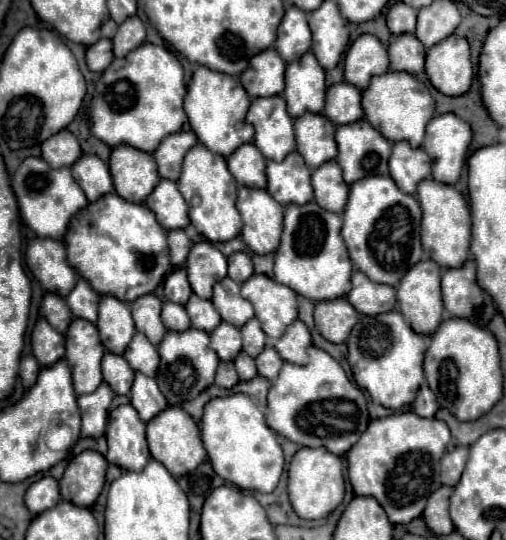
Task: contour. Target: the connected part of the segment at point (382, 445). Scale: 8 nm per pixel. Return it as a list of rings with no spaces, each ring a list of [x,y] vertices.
[[[402,412],[402,414],[390,414],[386,418],[372,420],[366,432],[360,436],[358,444],[354,444],[354,448],[350,448],[348,452],[348,476],[354,494],[376,498],[378,504],[382,504],[384,512],[390,516],[392,524],[408,524],[410,520],[422,516],[428,496],[440,486],[434,484],[434,480],[438,478],[438,470],[440,470],[438,464],[446,452],[448,442],[450,442],[450,430],[442,420],[436,418],[426,420],[416,416],[414,412]]]

